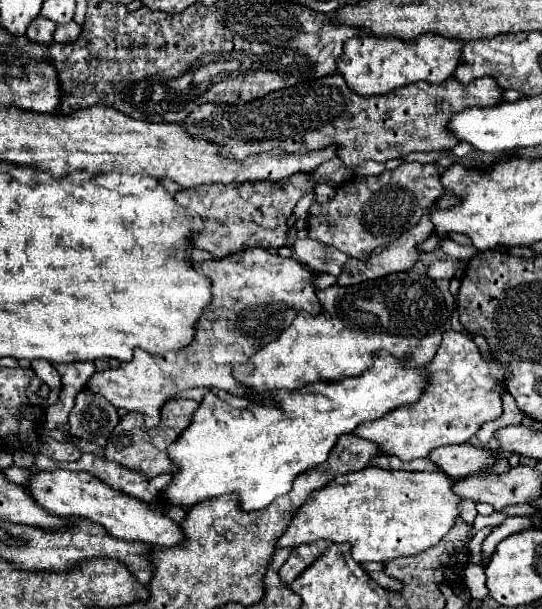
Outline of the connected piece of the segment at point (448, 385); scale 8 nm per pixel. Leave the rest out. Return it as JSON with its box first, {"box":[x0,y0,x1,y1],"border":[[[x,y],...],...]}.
{"box":[354,332,510,462],"border":[[[444,332],[442,344],[428,364],[428,388],[414,406],[402,406],[380,420],[360,424],[354,434],[378,444],[384,454],[398,456],[408,462],[414,458],[426,458],[430,450],[468,442],[484,422],[496,420],[502,414],[502,390],[510,372],[494,360],[492,352],[482,356],[472,334]]]}

